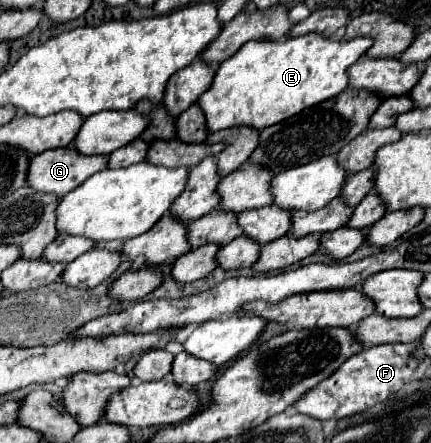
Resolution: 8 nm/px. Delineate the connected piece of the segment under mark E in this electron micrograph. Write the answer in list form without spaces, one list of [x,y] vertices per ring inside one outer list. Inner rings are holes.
[[[319,34],[283,42],[247,42],[247,46],[217,66],[211,86],[197,100],[205,114],[207,130],[217,132],[233,126],[263,130],[299,114],[303,108],[337,96],[347,88],[347,66],[355,64],[369,46],[369,38],[341,42]]]

